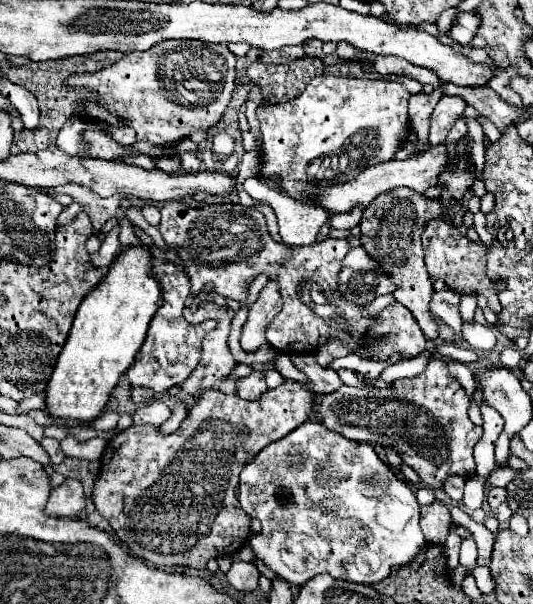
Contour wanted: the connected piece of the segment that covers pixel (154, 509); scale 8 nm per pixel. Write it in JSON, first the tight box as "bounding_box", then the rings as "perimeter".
{"bounding_box":[93,381,315,569],"perimeter":[[[285,381],[283,385],[275,387],[275,389],[267,389],[259,399],[255,401],[243,401],[239,399],[237,395],[225,395],[221,391],[215,391],[215,389],[207,389],[203,391],[195,405],[191,407],[189,415],[185,417],[185,421],[181,423],[181,427],[171,433],[171,435],[161,435],[157,431],[157,427],[153,425],[131,425],[129,429],[125,431],[119,431],[109,443],[107,443],[107,449],[103,453],[103,459],[101,459],[101,473],[99,477],[95,479],[95,485],[93,485],[93,505],[95,509],[109,521],[109,525],[113,527],[115,535],[125,543],[129,545],[129,551],[143,559],[145,563],[157,567],[157,569],[165,569],[165,567],[193,567],[193,569],[205,569],[207,567],[207,561],[209,559],[217,559],[221,555],[235,555],[249,539],[249,525],[251,525],[251,517],[241,509],[239,501],[237,501],[237,485],[239,485],[239,473],[243,469],[243,465],[247,465],[263,447],[267,447],[269,443],[285,437],[287,433],[291,433],[293,429],[297,429],[301,423],[307,421],[309,417],[309,411],[315,403],[315,395],[309,391],[309,387],[305,383],[295,383],[295,381]]]}

